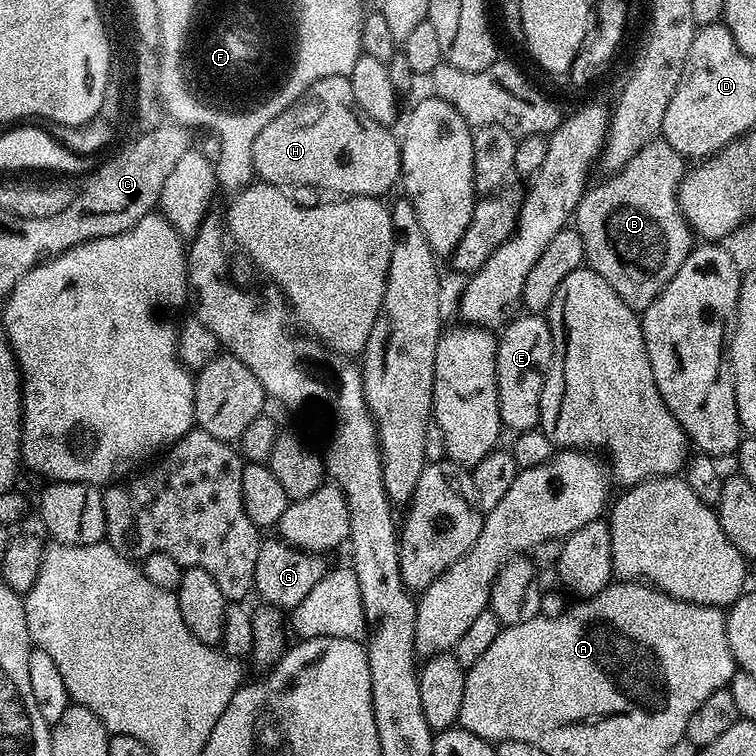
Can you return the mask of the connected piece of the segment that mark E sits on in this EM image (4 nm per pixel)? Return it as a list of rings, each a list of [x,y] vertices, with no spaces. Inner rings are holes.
[[[540,314],[518,316],[499,333],[496,341],[496,385],[500,422],[512,434],[529,432],[539,425],[544,376],[552,365],[552,335],[547,319]]]

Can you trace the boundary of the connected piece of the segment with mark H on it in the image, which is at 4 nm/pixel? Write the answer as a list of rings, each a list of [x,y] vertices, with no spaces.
[[[349,77],[322,78],[254,138],[254,170],[266,184],[325,188],[340,198],[384,198],[400,179],[400,140],[390,133],[359,108]]]

